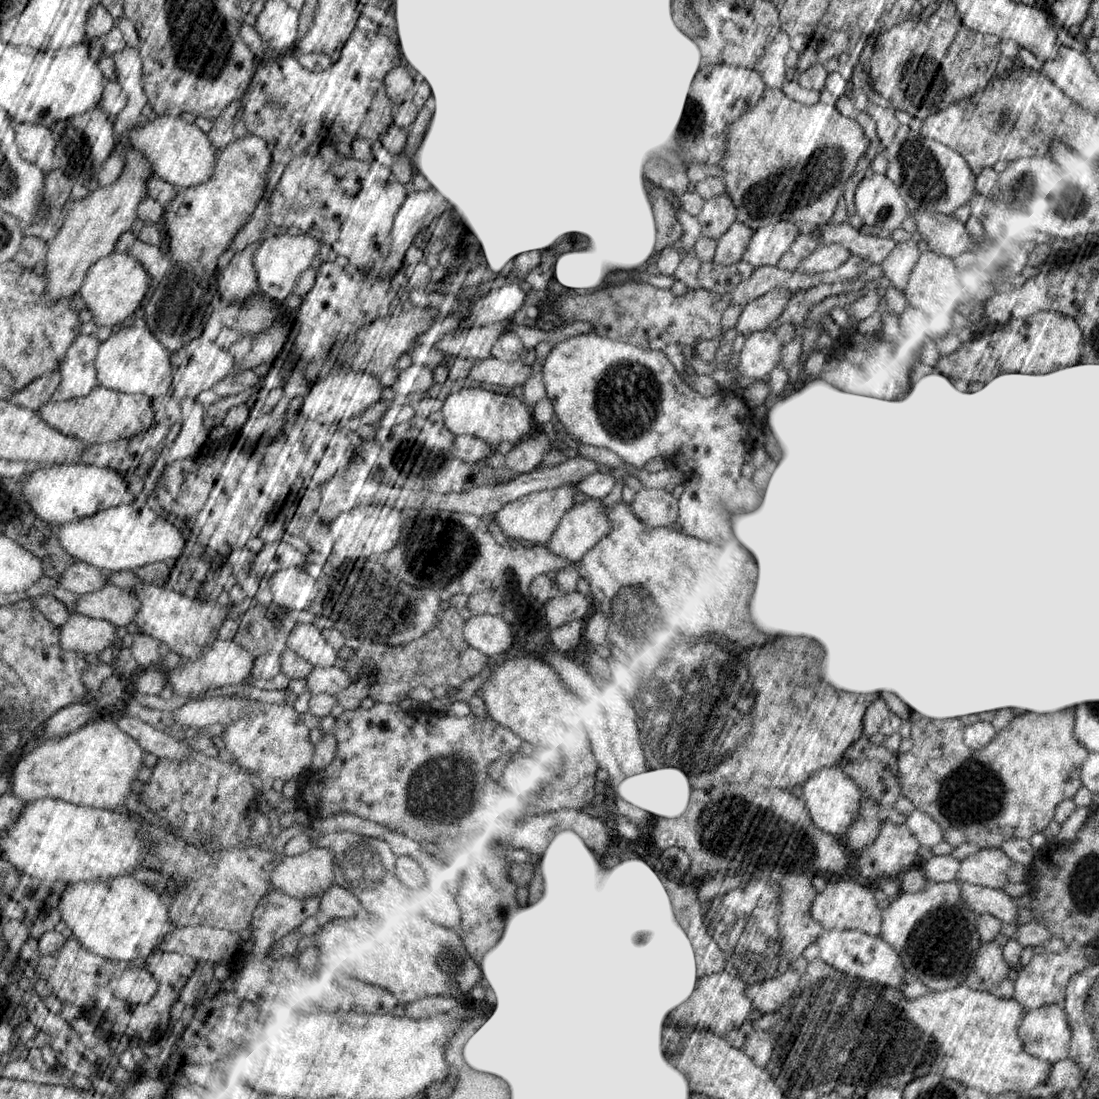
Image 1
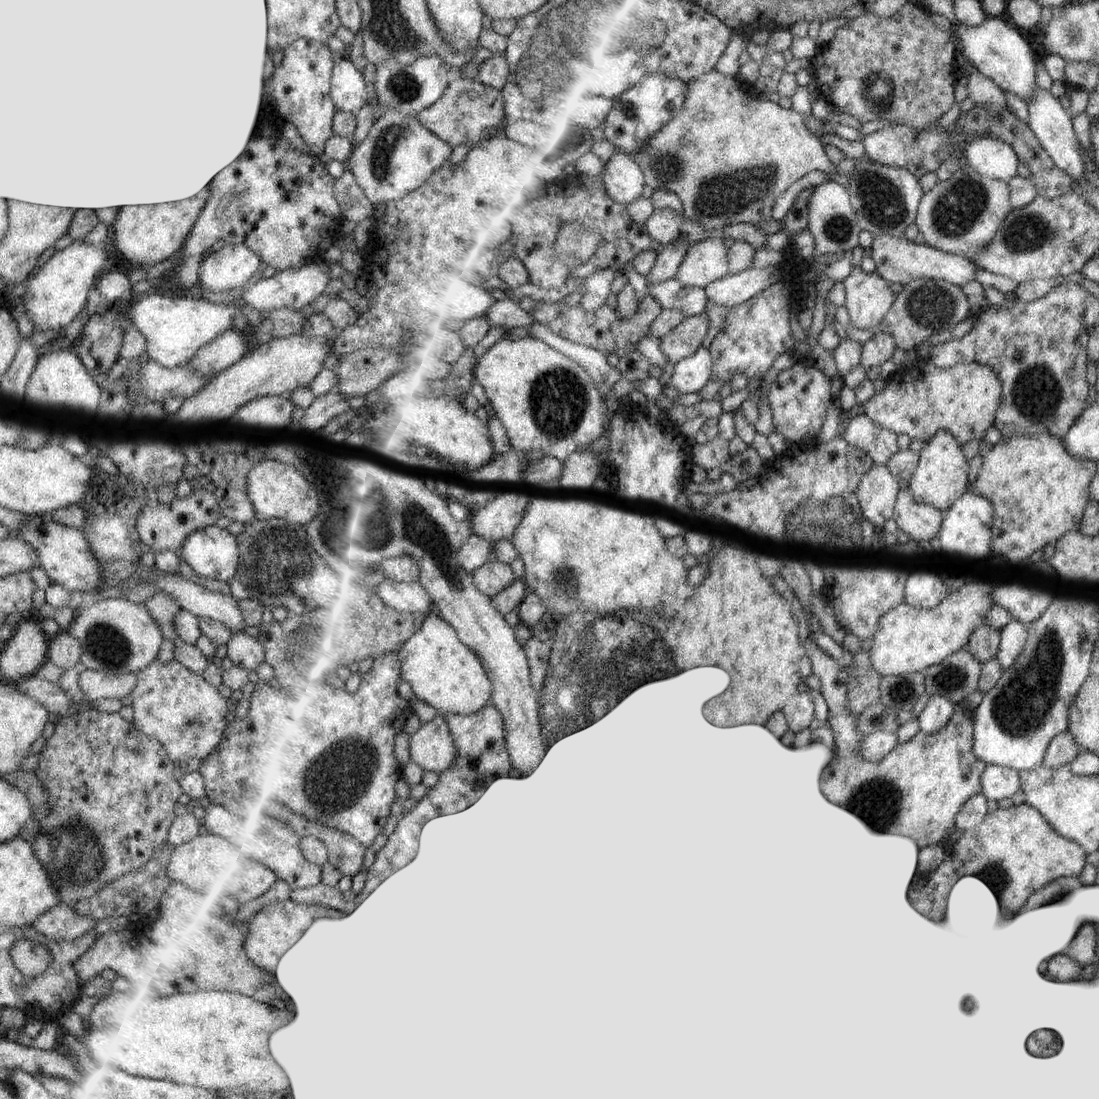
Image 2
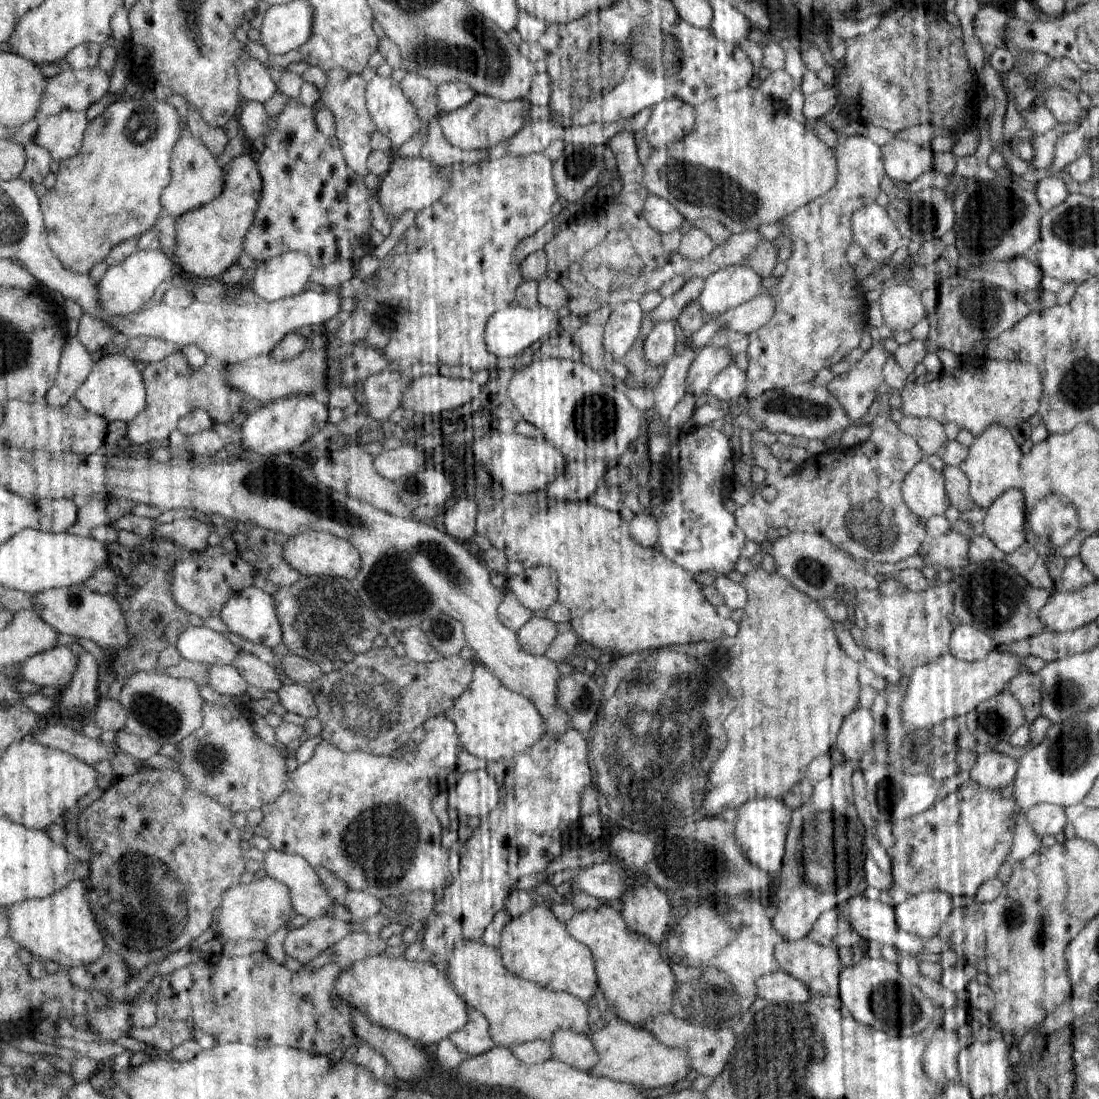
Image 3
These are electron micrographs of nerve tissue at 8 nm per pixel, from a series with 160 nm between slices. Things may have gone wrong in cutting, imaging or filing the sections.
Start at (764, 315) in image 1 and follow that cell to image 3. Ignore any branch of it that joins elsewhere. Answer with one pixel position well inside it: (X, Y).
(710, 362)

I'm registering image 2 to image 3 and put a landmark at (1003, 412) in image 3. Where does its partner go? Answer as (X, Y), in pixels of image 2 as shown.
(958, 423)

